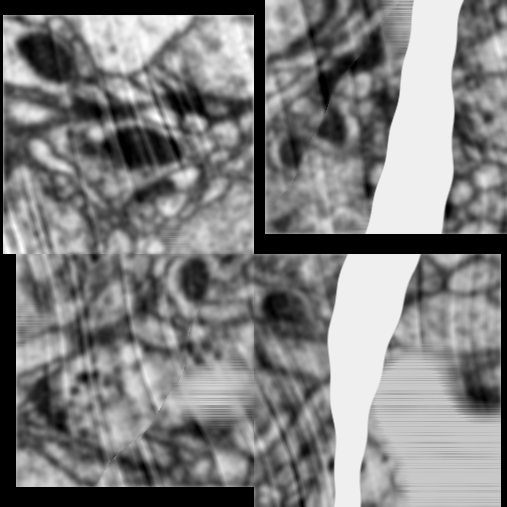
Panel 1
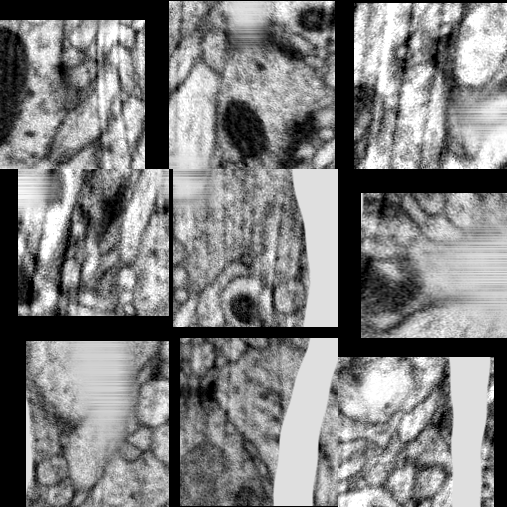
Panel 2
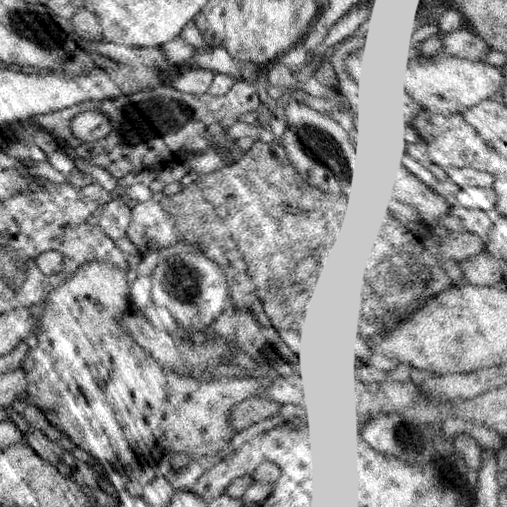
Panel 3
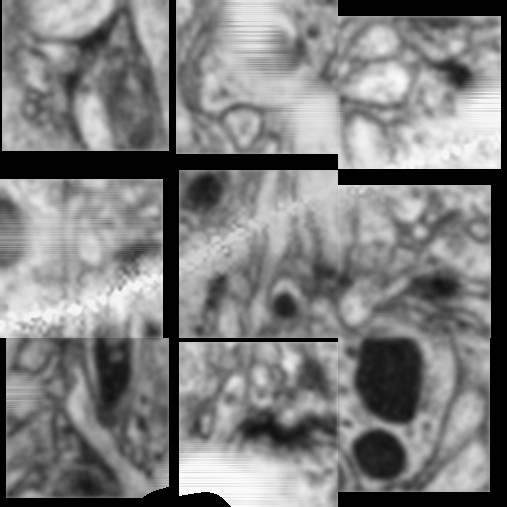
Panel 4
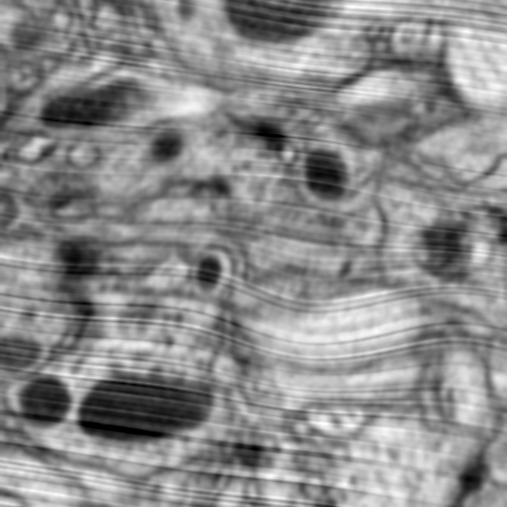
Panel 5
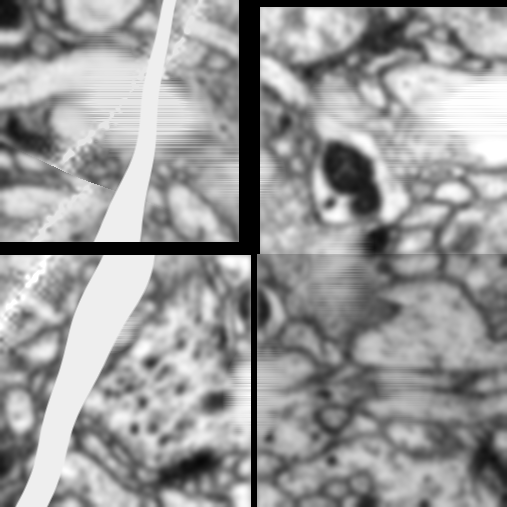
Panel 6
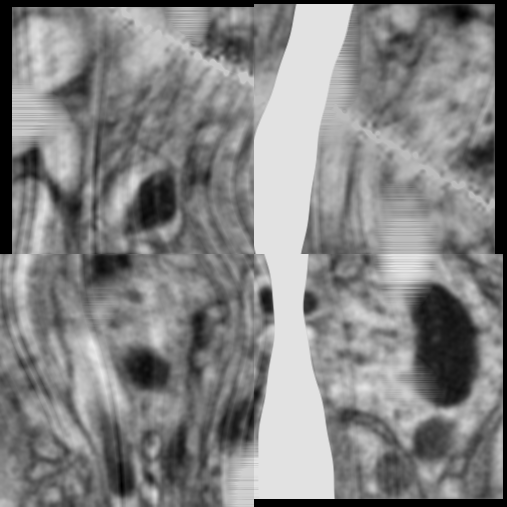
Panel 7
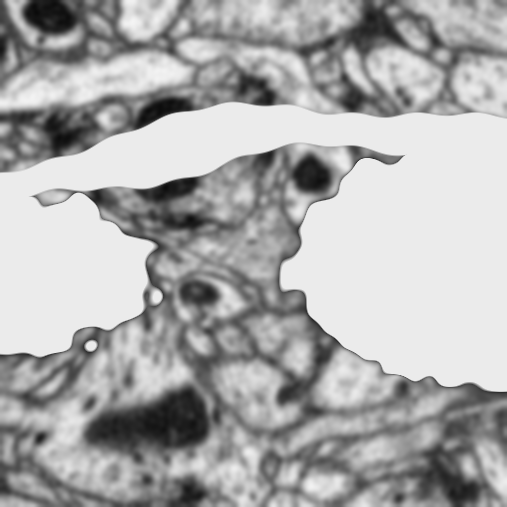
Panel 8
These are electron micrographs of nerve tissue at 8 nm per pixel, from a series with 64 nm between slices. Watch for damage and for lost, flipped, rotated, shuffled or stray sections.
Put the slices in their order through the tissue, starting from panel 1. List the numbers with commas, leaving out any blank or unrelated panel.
1, 3, 6, 8, 2, 7, 5, 4

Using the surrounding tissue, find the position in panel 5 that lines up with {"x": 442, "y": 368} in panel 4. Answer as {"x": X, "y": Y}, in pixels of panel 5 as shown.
{"x": 139, "y": 461}

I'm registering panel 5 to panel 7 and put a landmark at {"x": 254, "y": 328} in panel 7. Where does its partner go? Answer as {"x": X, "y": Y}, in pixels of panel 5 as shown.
{"x": 189, "y": 250}

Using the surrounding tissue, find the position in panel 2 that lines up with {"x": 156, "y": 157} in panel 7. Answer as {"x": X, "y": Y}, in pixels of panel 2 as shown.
{"x": 374, "y": 495}

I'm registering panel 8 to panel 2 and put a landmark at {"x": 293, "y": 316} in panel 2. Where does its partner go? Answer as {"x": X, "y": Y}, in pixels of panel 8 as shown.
{"x": 212, "y": 344}

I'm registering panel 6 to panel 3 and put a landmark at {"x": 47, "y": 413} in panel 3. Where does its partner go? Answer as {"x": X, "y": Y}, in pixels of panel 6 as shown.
{"x": 111, "y": 427}

